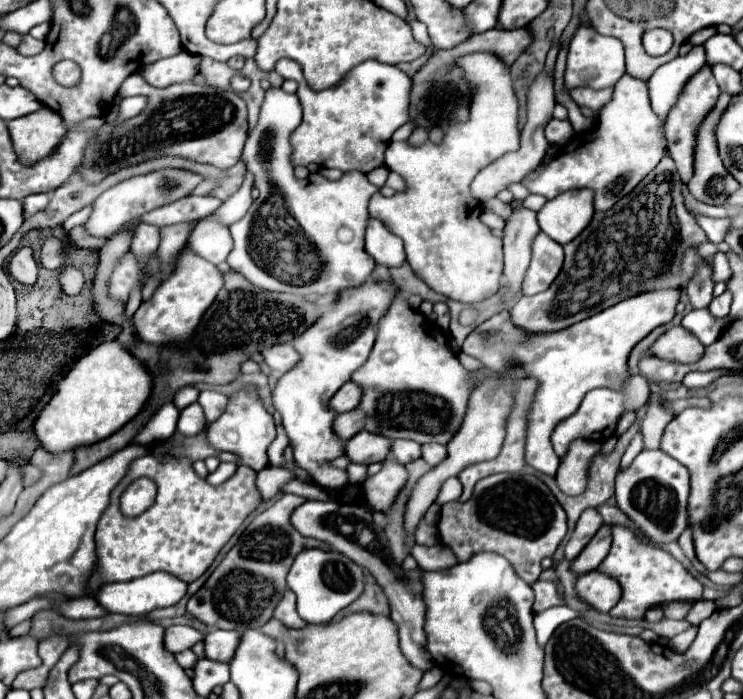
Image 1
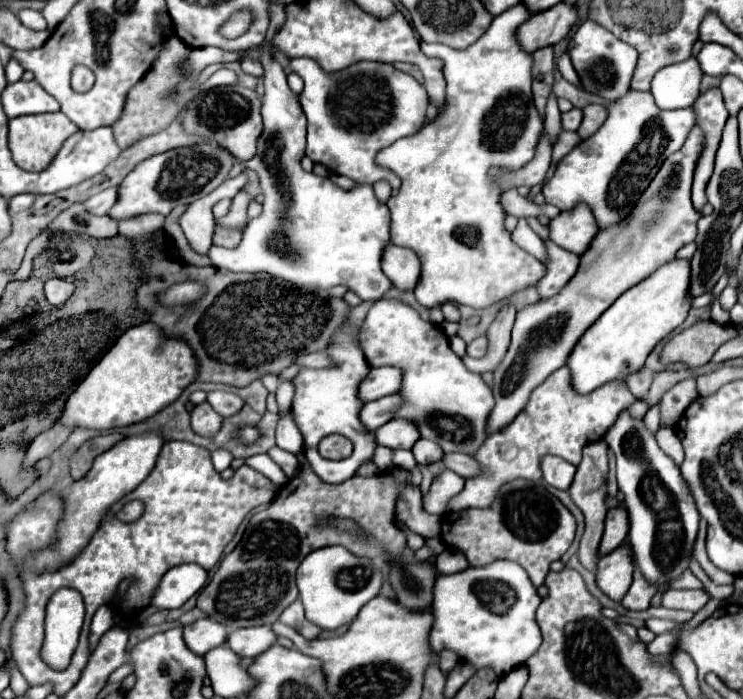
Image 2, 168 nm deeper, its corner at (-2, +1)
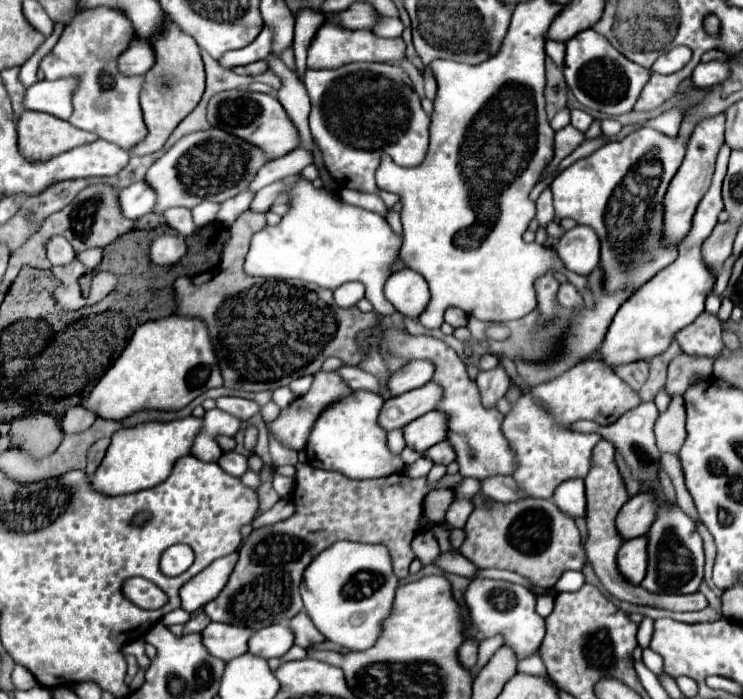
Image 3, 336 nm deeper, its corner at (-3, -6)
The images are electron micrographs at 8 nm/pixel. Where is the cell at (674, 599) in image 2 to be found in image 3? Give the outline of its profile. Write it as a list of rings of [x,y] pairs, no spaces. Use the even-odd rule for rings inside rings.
[[[600,440],[594,446],[594,454],[592,454],[592,468],[588,472],[588,476],[584,478],[586,482],[586,524],[588,524],[588,538],[586,538],[586,558],[592,564],[598,580],[602,582],[602,586],[618,600],[630,602],[630,604],[638,604],[638,606],[654,606],[654,608],[664,608],[664,610],[672,610],[672,612],[688,612],[688,610],[702,610],[708,606],[704,594],[694,592],[694,594],[686,594],[686,596],[676,596],[676,594],[652,594],[648,590],[644,590],[642,586],[632,586],[628,584],[616,570],[616,552],[622,544],[616,526],[614,526],[614,518],[618,514],[618,510],[622,508],[622,504],[628,500],[624,482],[618,474],[616,462],[614,462],[614,446],[606,440]]]

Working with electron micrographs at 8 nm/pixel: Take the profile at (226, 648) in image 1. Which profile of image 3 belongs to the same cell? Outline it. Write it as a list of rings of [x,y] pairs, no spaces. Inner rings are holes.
[[[274,624],[250,636],[248,652],[260,658],[266,658],[266,660],[282,658],[290,650],[292,644],[294,644],[294,634],[290,632],[290,628],[282,624]]]

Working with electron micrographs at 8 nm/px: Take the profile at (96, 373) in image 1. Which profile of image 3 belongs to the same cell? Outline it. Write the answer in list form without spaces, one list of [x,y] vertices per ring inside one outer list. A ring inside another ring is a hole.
[[[168,316],[136,328],[124,352],[92,388],[84,406],[104,420],[124,420],[142,410],[182,410],[200,392],[222,386],[206,324],[200,318]]]

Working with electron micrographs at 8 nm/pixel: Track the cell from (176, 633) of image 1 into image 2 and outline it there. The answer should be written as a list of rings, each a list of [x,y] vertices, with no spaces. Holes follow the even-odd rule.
[[[209,617],[183,627],[185,643],[197,655],[205,655],[213,647],[223,647],[227,643],[227,635],[227,627]]]

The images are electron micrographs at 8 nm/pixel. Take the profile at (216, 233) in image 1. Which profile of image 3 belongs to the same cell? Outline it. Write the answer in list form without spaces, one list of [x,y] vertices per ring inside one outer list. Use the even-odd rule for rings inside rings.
[[[274,182],[274,184],[258,190],[256,196],[254,196],[254,200],[252,200],[252,204],[250,204],[250,210],[254,210],[254,212],[266,212],[272,206],[274,198],[278,194],[282,194],[284,190],[286,190],[284,182]]]

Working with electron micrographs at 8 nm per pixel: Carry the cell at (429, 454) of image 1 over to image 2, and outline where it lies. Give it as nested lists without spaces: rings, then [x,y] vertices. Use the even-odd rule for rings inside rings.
[[[445,455],[443,465],[445,465],[445,469],[451,469],[465,479],[471,479],[471,477],[477,477],[483,473],[479,463],[469,455]]]

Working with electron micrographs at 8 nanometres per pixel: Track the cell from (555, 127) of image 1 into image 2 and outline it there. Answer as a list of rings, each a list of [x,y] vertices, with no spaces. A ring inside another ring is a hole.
[[[571,109],[563,113],[563,129],[565,131],[577,131],[583,121],[583,111],[581,109]]]

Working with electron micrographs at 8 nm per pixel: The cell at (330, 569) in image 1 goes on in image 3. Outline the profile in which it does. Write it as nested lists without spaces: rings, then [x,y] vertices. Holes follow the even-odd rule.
[[[336,542],[310,562],[304,572],[300,594],[306,614],[326,640],[348,650],[366,650],[376,642],[380,622],[390,614],[396,588],[398,578],[392,572],[386,546]]]

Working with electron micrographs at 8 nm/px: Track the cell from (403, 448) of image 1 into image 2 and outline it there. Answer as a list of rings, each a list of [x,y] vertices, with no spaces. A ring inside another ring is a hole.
[[[419,439],[419,441],[413,445],[411,451],[413,451],[417,463],[425,463],[425,465],[429,465],[429,463],[437,463],[437,461],[443,459],[443,451],[441,451],[441,447],[439,447],[437,443],[429,441],[429,439]]]

